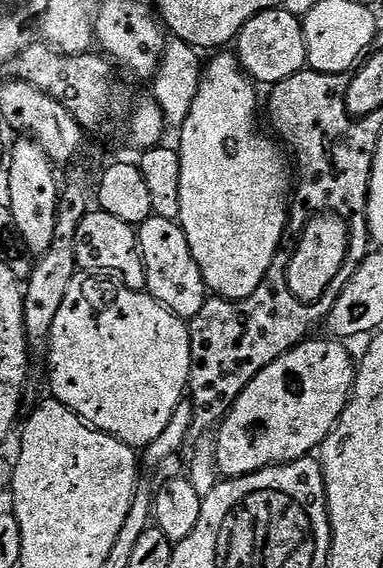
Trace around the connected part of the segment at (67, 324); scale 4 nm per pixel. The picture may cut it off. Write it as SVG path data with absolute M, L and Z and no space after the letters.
M78 274L70 282L70 290L66 290L66 299L58 309L48 339L46 359L51 395L99 432L129 444L134 450L143 450L166 430L174 410L178 410L188 392L188 379L194 374L188 330L185 321L166 310L147 291L135 292L123 282L100 274Z

